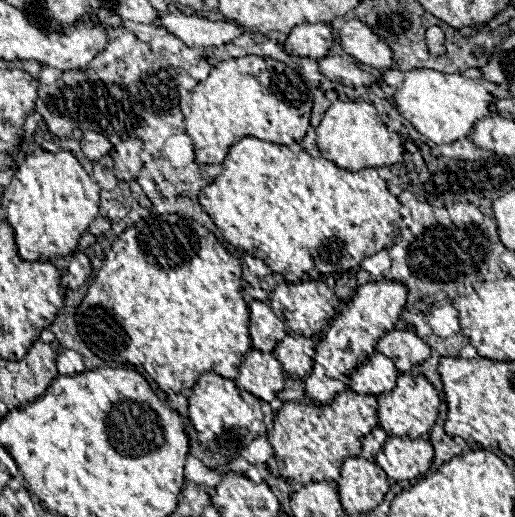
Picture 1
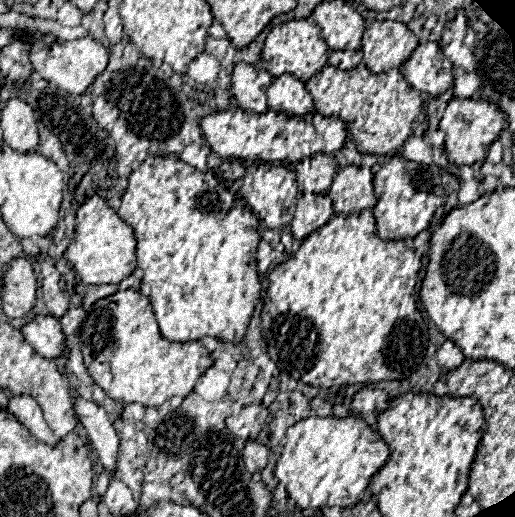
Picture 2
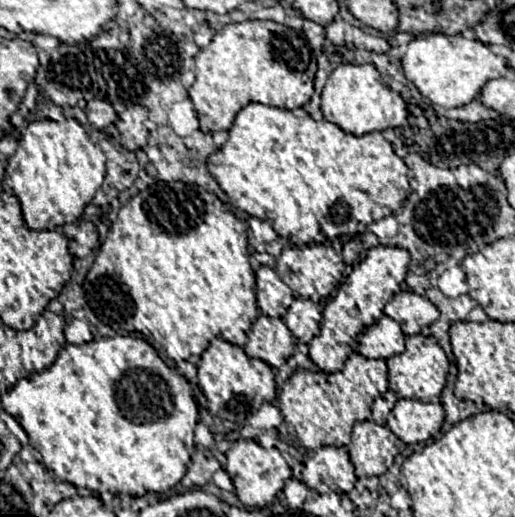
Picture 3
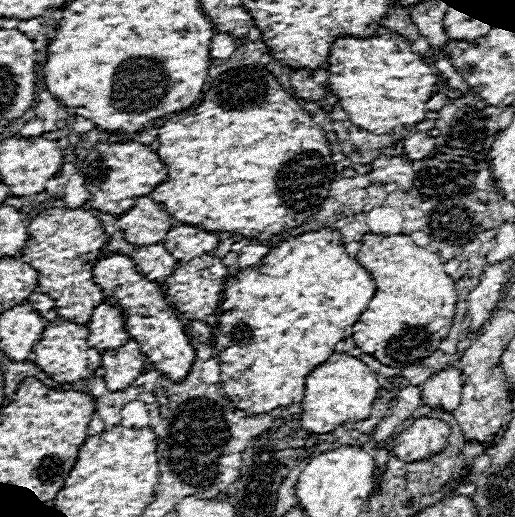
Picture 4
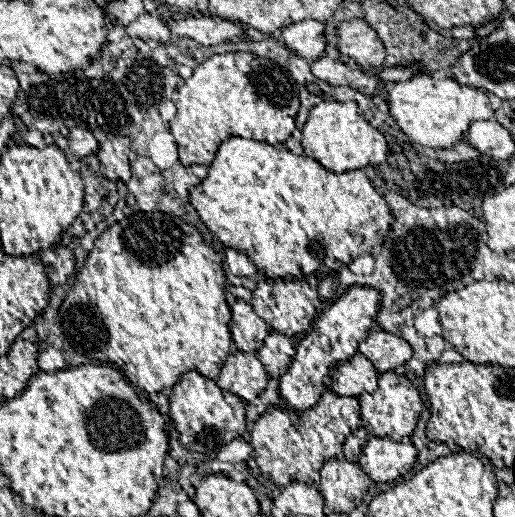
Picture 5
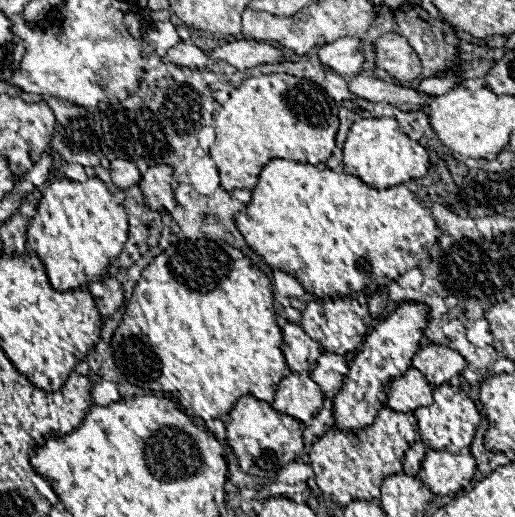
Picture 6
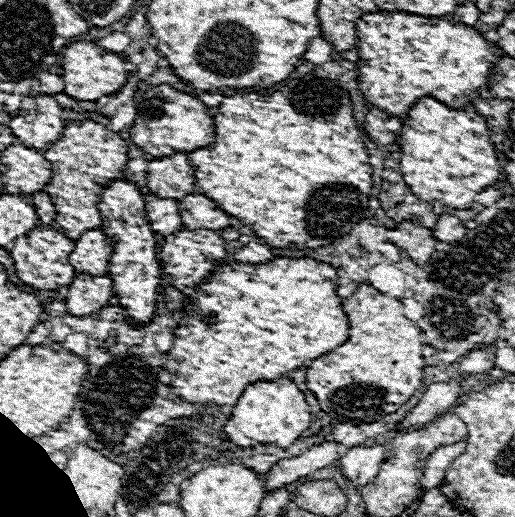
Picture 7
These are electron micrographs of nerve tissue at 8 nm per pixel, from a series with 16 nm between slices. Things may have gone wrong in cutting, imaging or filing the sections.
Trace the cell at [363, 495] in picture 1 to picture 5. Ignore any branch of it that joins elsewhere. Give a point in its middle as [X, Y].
[344, 484]

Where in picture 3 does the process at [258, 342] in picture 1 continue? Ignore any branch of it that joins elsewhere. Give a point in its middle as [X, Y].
[274, 297]

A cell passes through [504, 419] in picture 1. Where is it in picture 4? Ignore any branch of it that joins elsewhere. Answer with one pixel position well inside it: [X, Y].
[25, 458]

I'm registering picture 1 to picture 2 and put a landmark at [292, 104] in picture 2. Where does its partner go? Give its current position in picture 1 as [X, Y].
[366, 374]

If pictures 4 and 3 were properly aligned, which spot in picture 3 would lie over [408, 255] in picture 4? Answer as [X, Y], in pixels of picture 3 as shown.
[207, 84]

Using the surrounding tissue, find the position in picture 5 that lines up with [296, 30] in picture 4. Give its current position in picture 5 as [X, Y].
[12, 294]

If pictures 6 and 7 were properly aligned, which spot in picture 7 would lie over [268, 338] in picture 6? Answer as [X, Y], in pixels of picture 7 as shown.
[232, 200]

